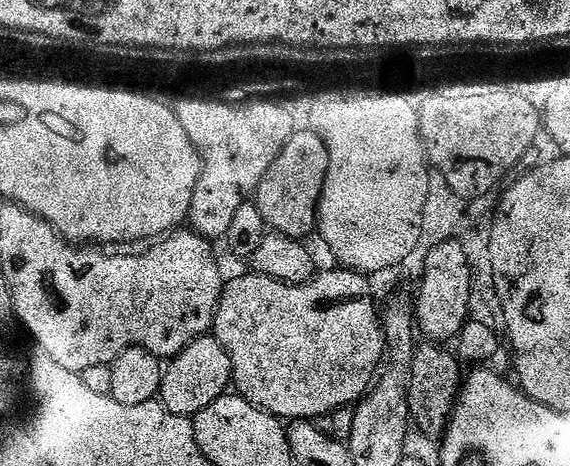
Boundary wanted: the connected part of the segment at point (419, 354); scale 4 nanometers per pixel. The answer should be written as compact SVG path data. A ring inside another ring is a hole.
M433 341L418 342L413 349L413 364L409 366L409 417L412 426L434 437L444 435L463 382L463 371L457 368L457 355L452 350L445 350L449 349Z

